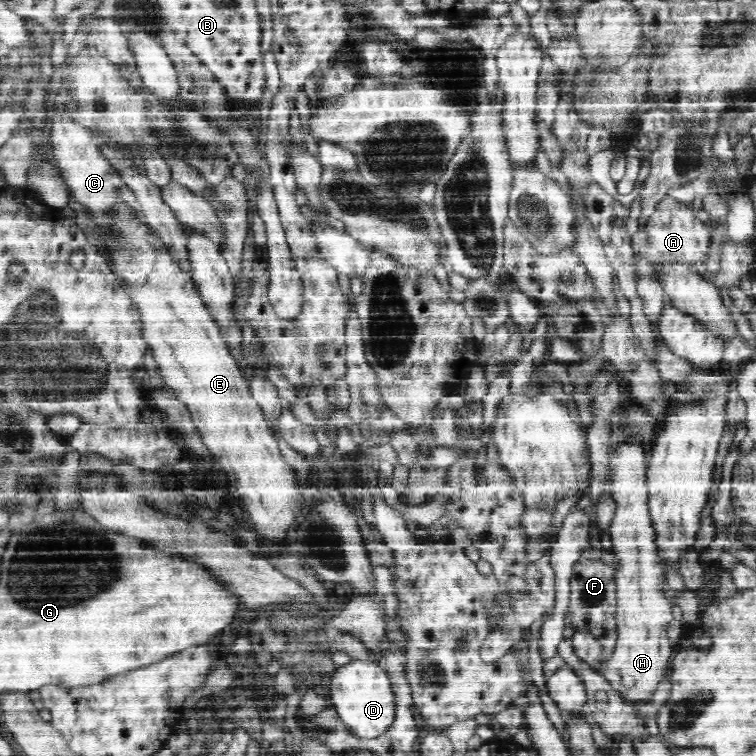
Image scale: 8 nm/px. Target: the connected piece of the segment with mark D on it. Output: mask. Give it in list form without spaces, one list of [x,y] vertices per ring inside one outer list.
[[[351,660],[337,668],[329,686],[332,705],[342,722],[354,735],[362,739],[375,739],[386,734],[394,725],[397,716],[397,698],[393,687],[393,678],[389,670],[379,662]]]

